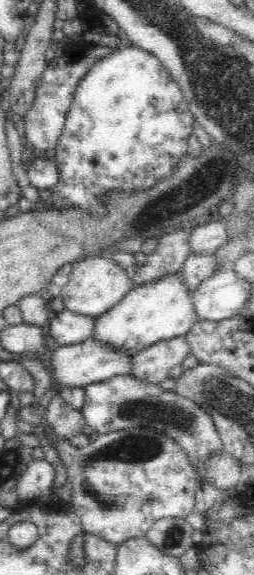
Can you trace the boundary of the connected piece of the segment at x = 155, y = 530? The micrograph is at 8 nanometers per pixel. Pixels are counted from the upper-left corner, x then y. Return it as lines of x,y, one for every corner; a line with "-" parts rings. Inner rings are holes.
161,518
151,526
146,538
161,553
179,558
195,547
191,537
193,532
193,528
183,518

